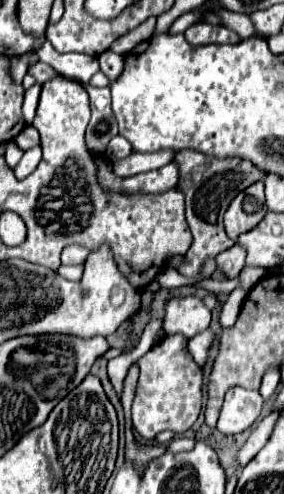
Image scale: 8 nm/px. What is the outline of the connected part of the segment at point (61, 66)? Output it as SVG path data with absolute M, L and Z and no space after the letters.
M45 42L37 50L37 56L39 56L41 62L49 64L59 74L83 80L83 84L87 84L91 80L91 76L95 72L99 72L97 58L93 58L89 54L59 54L59 52L53 50L51 42Z

